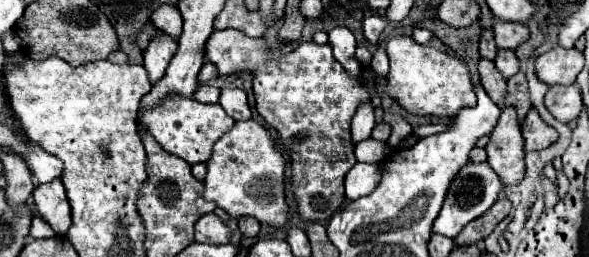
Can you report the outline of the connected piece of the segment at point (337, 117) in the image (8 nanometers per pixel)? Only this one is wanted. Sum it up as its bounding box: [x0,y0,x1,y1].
[205,29,371,221]

